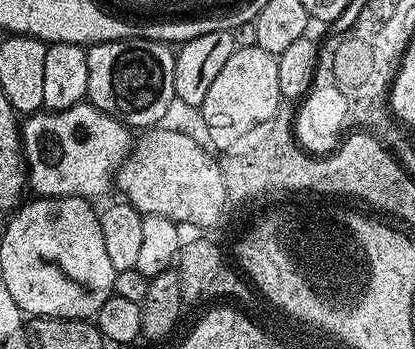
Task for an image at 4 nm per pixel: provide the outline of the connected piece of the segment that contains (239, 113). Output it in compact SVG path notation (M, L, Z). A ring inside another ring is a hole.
M258 46L236 47L229 62L217 73L213 86L209 86L209 94L205 94L201 109L203 124L219 150L230 150L241 134L273 118L282 100L281 86L277 83L277 58Z

